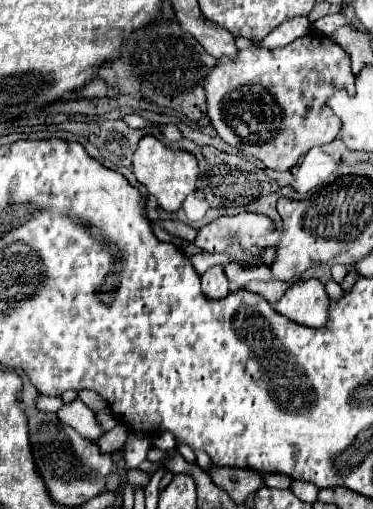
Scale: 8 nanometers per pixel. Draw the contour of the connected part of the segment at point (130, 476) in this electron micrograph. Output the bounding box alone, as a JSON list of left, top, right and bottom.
[126,469,150,487]

